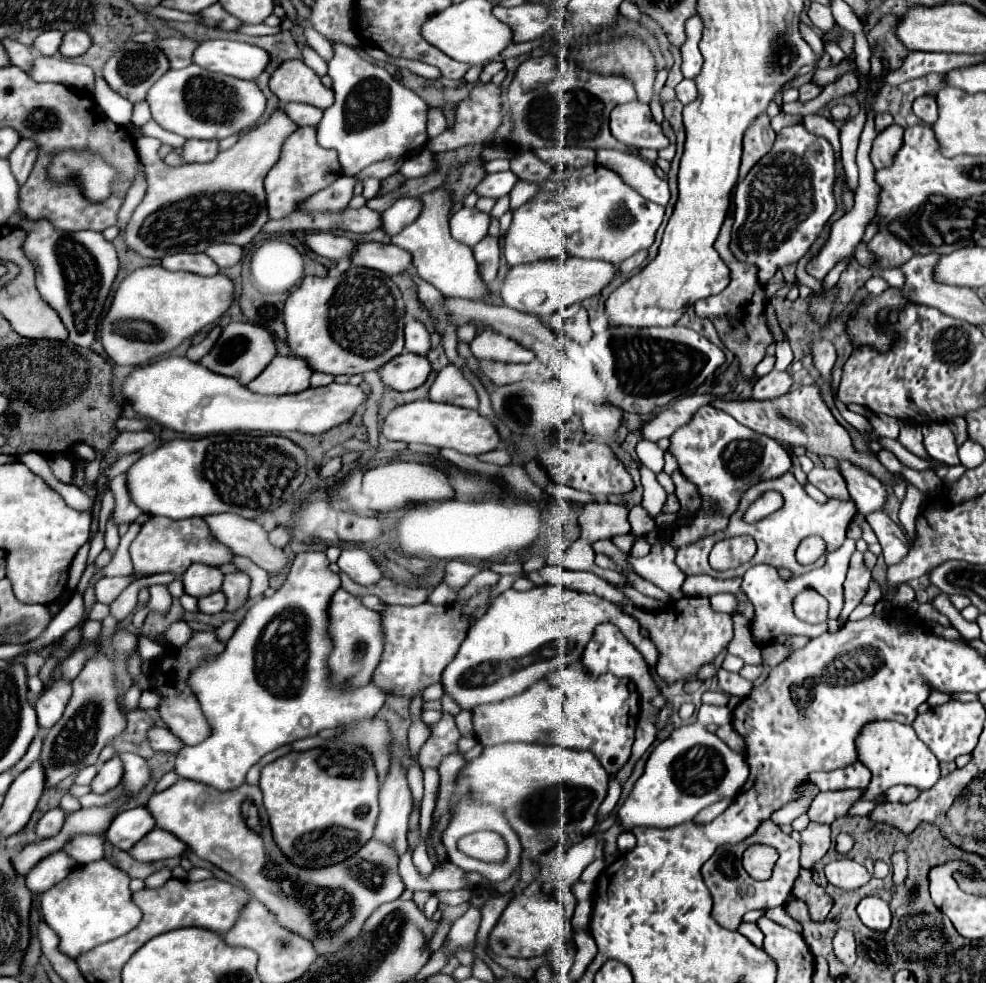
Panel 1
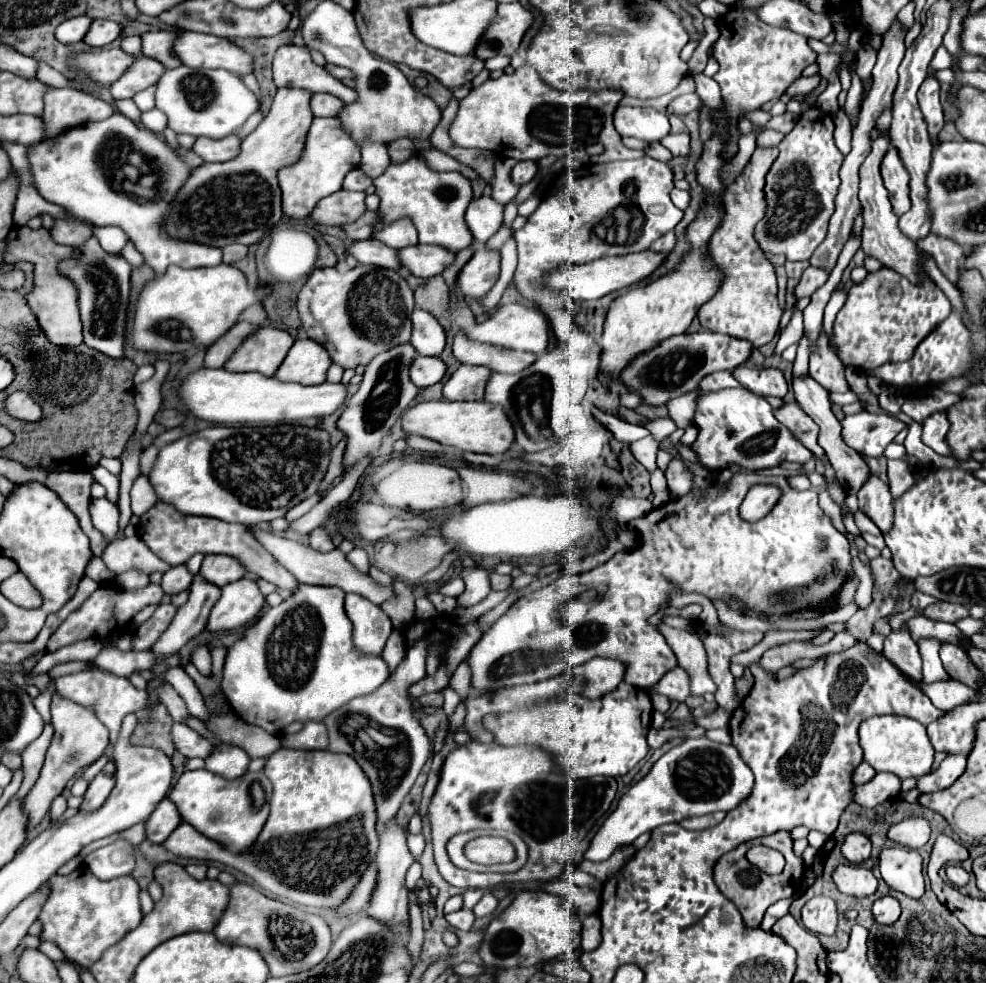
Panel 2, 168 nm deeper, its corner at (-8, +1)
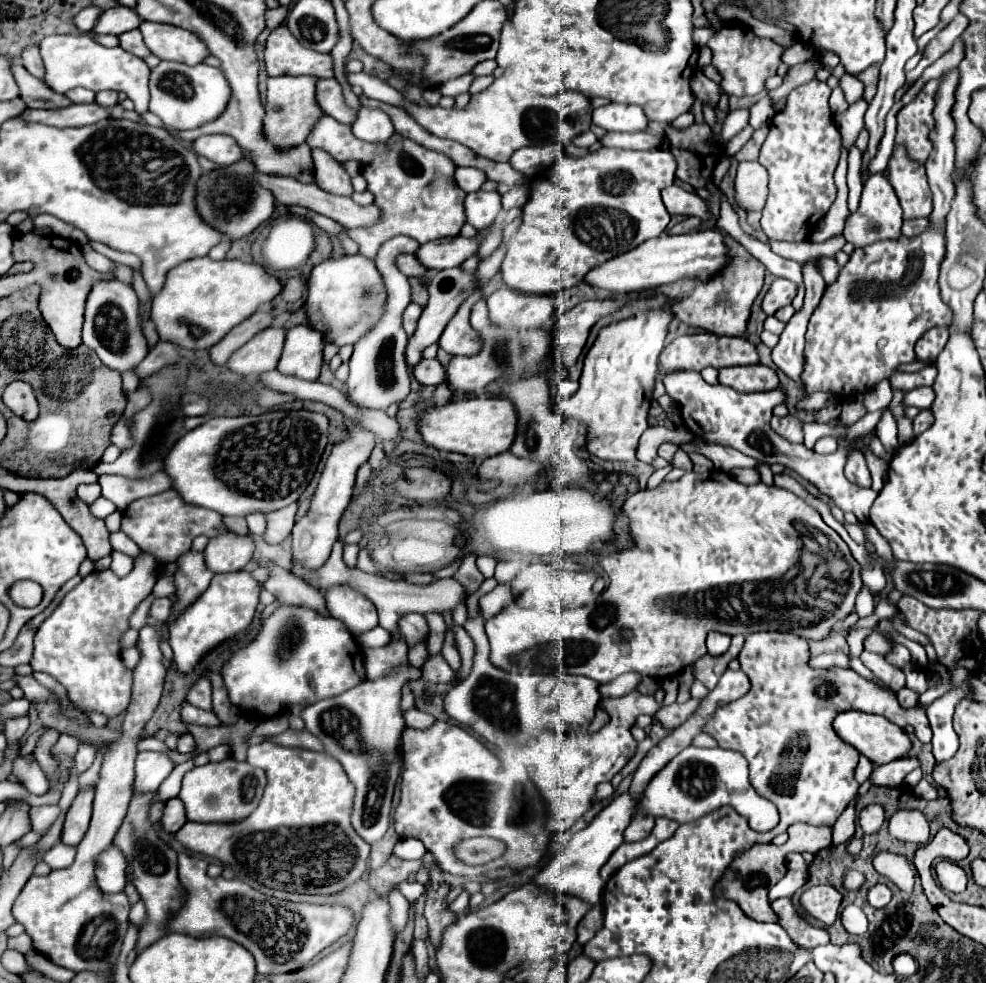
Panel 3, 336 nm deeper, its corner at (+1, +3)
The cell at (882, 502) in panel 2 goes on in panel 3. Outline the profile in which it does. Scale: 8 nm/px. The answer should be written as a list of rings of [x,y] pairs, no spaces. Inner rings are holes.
[[[848,449],[844,473],[846,473],[846,477],[848,477],[852,483],[856,483],[856,485],[860,485],[860,487],[870,487],[870,485],[872,485],[870,471],[868,471],[866,461],[864,461],[864,455],[862,455],[860,451]]]

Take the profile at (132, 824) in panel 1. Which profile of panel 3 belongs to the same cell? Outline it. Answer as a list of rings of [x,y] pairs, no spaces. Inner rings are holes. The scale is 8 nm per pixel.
[[[174,797],[174,799],[168,799],[166,807],[164,807],[164,815],[162,815],[162,825],[168,833],[176,833],[184,823],[186,823],[186,809],[184,809],[184,803]]]

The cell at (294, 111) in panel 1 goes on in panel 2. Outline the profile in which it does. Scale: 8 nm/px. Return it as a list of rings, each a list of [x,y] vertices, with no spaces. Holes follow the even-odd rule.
[[[315,93],[311,97],[311,113],[315,117],[335,117],[341,107],[343,107],[343,101],[341,99],[335,99],[333,95]]]

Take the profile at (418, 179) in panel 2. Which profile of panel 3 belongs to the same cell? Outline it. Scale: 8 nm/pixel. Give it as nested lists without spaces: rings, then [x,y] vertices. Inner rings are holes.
[[[328,115],[316,123],[306,143],[312,149],[320,147],[328,151],[342,164],[350,160],[360,161],[364,177],[368,181],[368,191],[374,193],[374,203],[382,209],[382,221],[378,225],[350,231],[350,237],[358,243],[362,255],[374,259],[378,247],[396,235],[408,235],[416,239],[420,245],[442,237],[456,237],[462,225],[466,223],[466,193],[456,185],[456,165],[444,153],[426,149],[398,133],[394,133],[384,143],[358,141],[348,125],[342,125]]]

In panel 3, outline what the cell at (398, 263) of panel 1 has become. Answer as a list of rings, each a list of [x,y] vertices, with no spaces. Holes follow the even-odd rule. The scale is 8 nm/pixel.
[[[482,235],[474,237],[450,237],[450,241],[430,241],[424,243],[416,257],[420,263],[430,271],[442,271],[448,267],[462,265],[468,257],[478,253],[478,247],[482,243]]]

